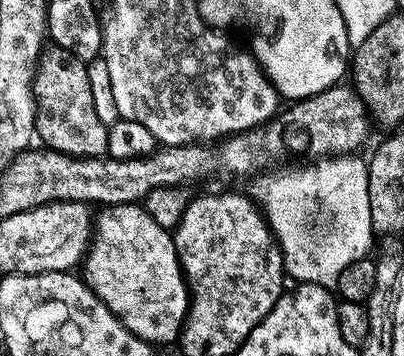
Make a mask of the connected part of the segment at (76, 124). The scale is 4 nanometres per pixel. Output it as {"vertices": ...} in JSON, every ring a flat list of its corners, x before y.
{"vertices":[[50,45,42,49,41,58,37,61,37,74,33,77,33,99,37,105,37,125,35,134,42,138,44,145,50,150,58,150,71,158,99,158,109,149,109,127,95,116,95,104,91,101,91,80,86,63]]}

